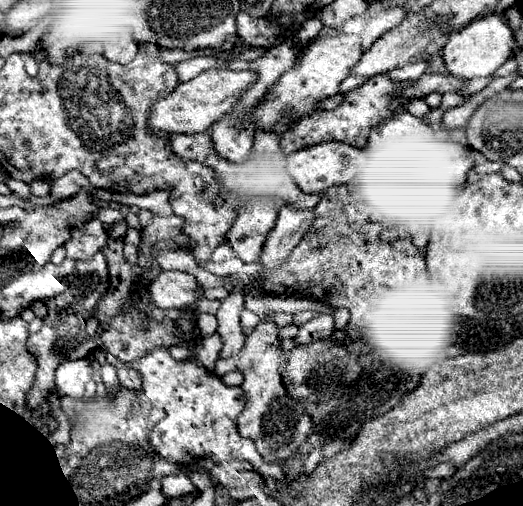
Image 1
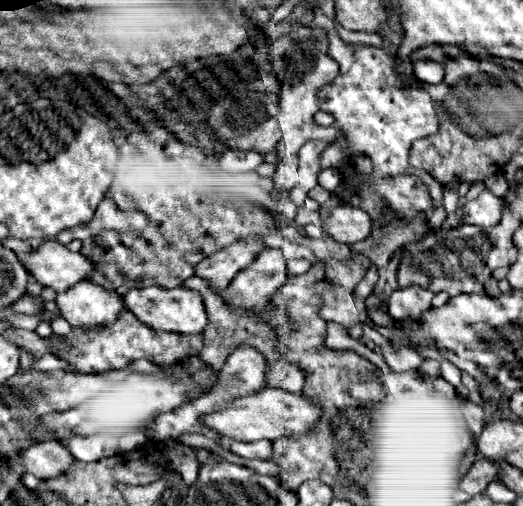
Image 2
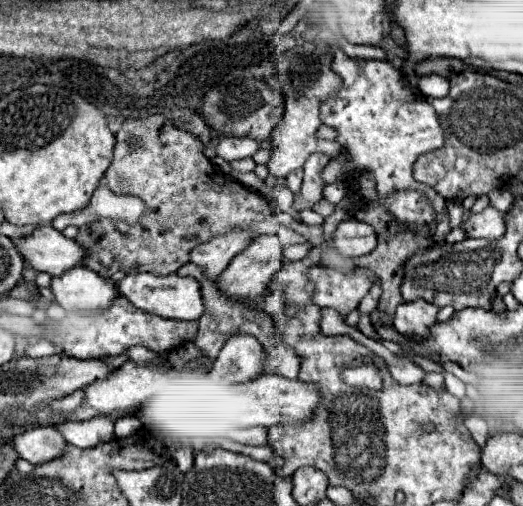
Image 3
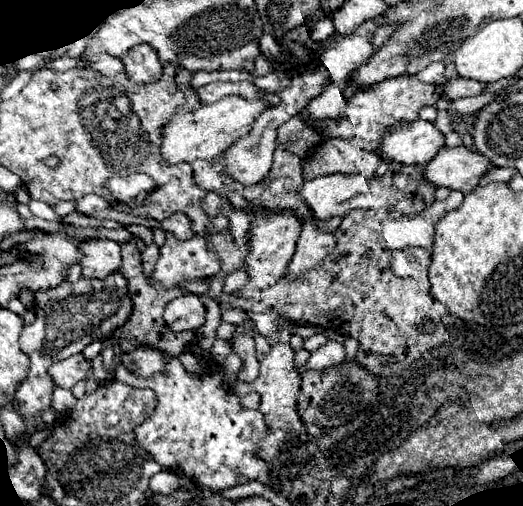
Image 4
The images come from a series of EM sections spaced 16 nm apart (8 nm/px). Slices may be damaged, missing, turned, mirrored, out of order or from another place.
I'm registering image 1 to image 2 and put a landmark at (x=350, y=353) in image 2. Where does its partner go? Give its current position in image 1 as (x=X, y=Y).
(x=140, y=193)

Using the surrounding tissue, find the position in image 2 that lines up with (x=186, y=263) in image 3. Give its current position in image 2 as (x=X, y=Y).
(x=191, y=277)

